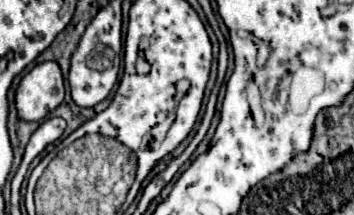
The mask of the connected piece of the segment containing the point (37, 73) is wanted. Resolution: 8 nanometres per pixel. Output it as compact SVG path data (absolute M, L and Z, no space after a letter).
M56 61L38 63L18 85L16 109L24 121L40 121L64 99L64 77Z

